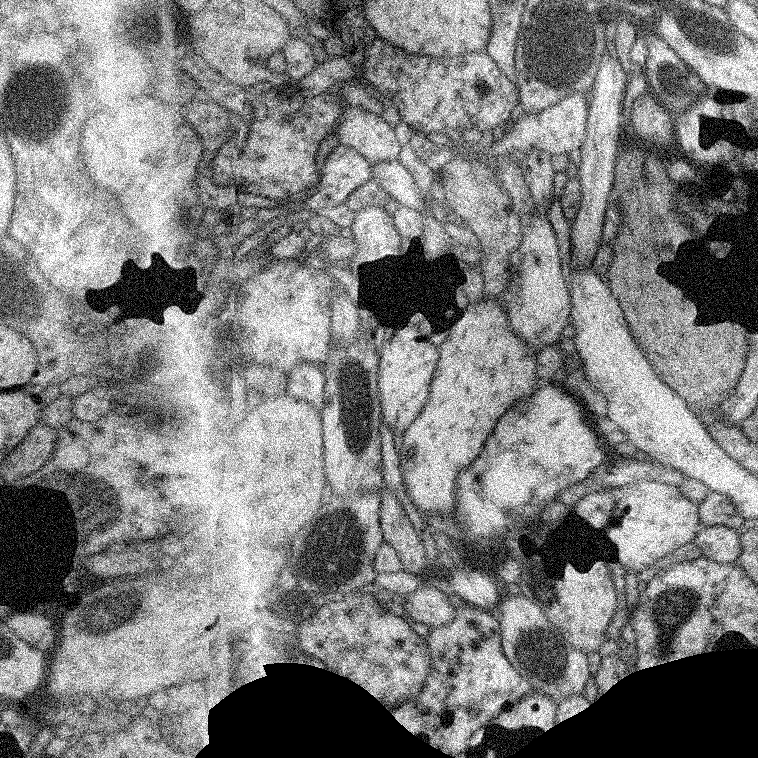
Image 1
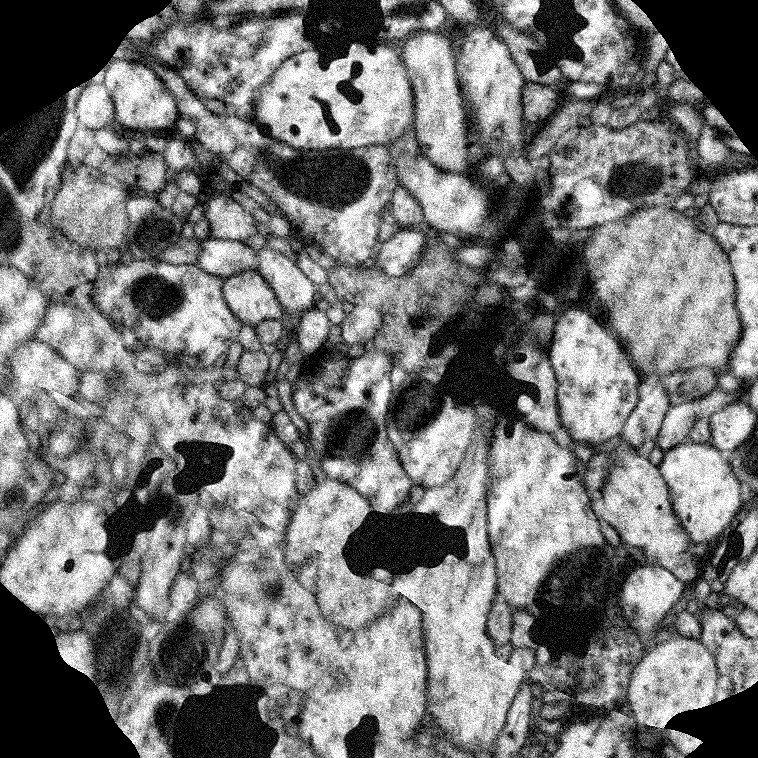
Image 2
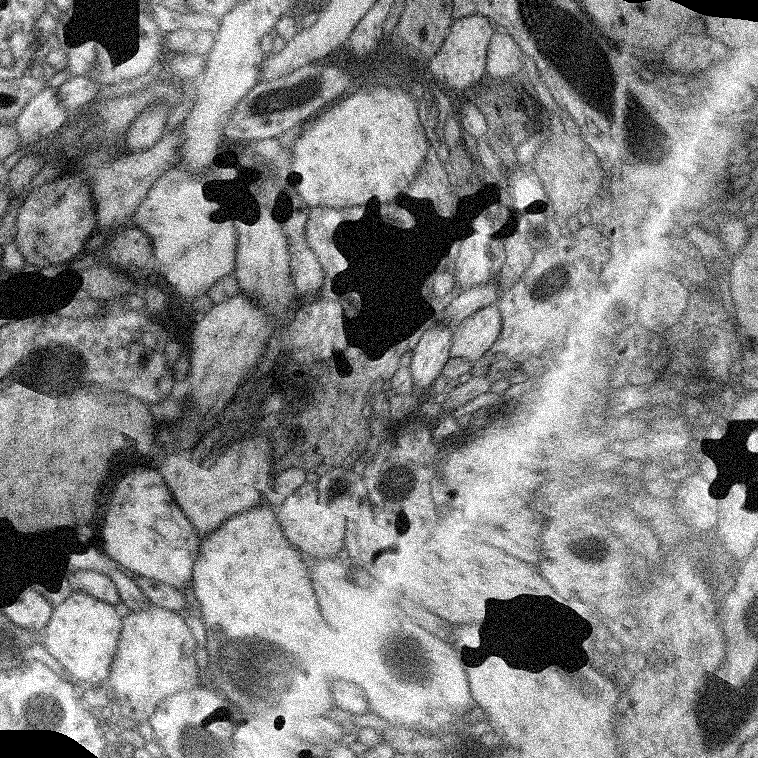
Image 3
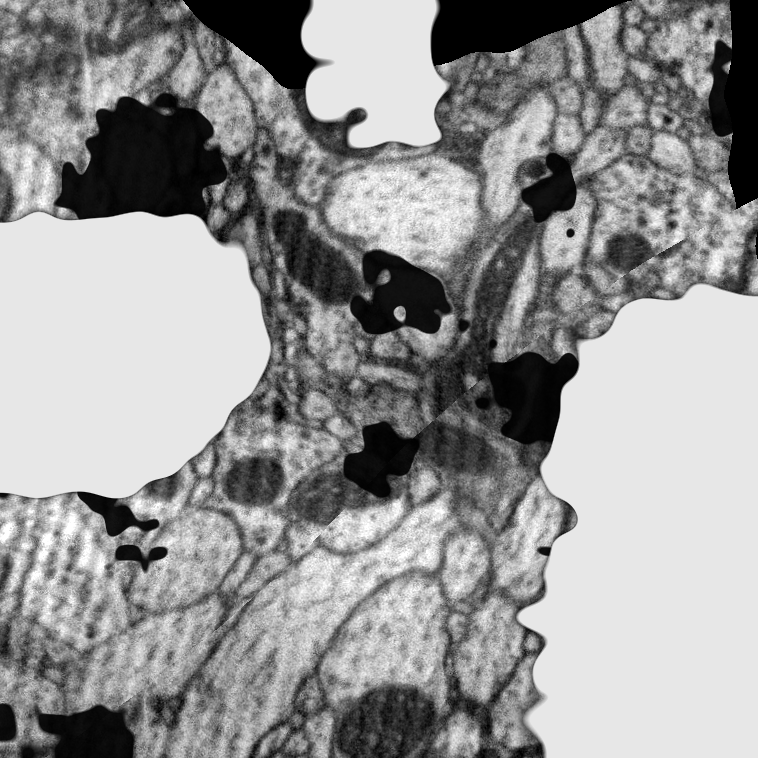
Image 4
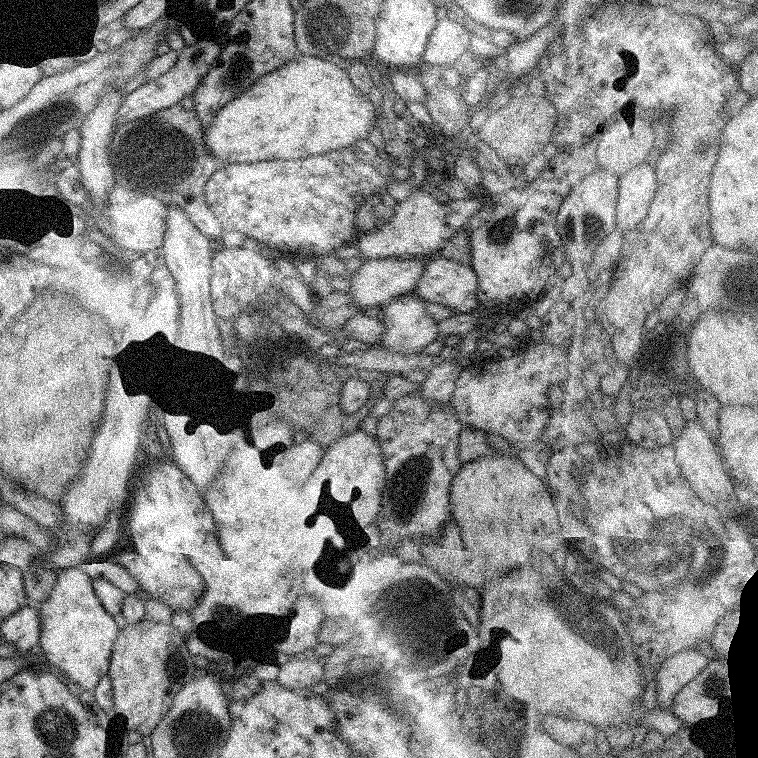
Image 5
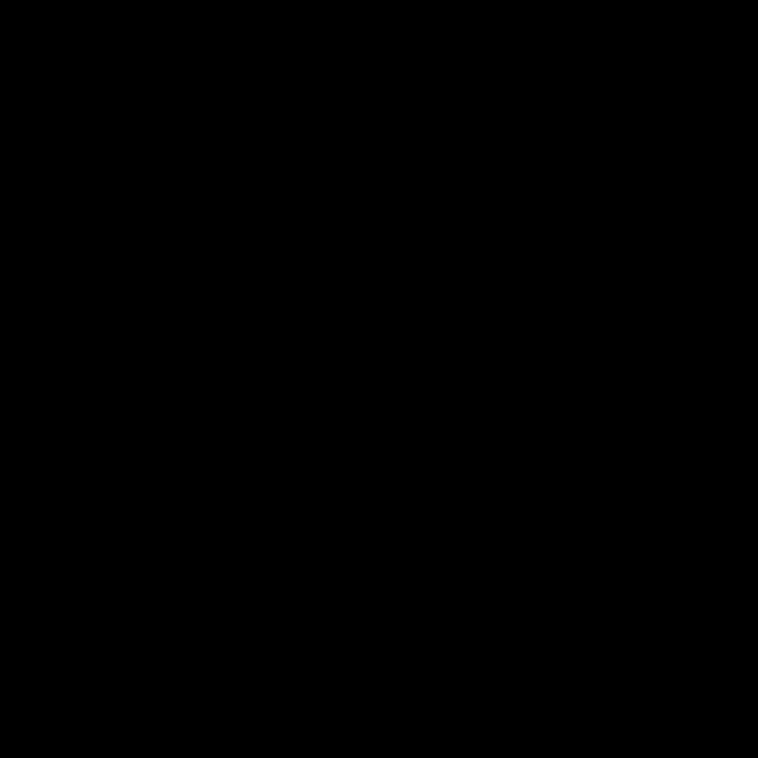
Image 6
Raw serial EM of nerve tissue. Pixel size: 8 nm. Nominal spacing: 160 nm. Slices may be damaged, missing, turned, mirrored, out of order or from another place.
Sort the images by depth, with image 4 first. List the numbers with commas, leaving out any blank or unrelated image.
4, 2, 3, 5, 1

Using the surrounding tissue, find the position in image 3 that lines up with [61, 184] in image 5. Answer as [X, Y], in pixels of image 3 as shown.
[133, 196]

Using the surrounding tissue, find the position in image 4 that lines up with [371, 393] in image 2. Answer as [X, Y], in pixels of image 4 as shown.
[295, 463]

